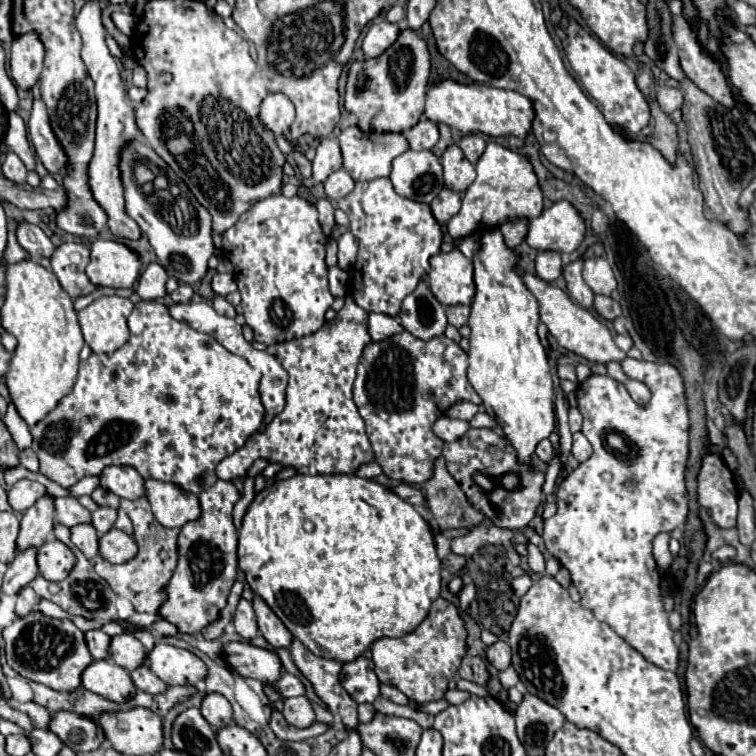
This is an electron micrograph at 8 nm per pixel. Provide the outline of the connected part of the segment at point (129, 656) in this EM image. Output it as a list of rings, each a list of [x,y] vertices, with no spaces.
[[[120,633],[120,635],[114,635],[114,637],[110,639],[108,655],[110,655],[110,659],[112,659],[116,665],[120,665],[120,667],[132,671],[132,669],[136,669],[136,665],[142,665],[142,663],[144,663],[146,649],[144,649],[142,643],[140,643],[136,637],[132,637],[130,633]]]

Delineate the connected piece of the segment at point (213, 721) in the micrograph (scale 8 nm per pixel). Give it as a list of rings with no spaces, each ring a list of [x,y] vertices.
[[[208,693],[208,695],[204,695],[202,705],[200,705],[200,711],[202,711],[202,717],[204,717],[214,729],[232,723],[232,709],[230,709],[228,701],[226,701],[224,697],[220,697],[218,693]]]

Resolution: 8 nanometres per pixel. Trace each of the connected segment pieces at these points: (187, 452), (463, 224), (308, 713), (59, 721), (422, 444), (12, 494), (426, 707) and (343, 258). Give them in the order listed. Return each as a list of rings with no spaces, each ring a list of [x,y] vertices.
[[[138,301],[134,305],[134,311],[128,317],[128,329],[130,329],[130,339],[126,341],[126,345],[122,345],[118,351],[110,353],[110,355],[96,355],[92,353],[86,361],[80,363],[80,371],[78,371],[78,379],[72,387],[72,393],[68,393],[66,397],[60,399],[60,403],[56,405],[56,409],[52,409],[42,421],[38,421],[34,425],[34,429],[30,429],[34,443],[32,443],[32,451],[38,455],[40,459],[40,473],[46,475],[48,479],[56,481],[58,485],[62,485],[64,489],[72,487],[76,481],[80,481],[86,475],[100,475],[104,467],[108,465],[130,465],[134,467],[144,479],[160,479],[160,481],[168,481],[174,483],[178,487],[182,487],[184,491],[190,493],[202,493],[204,489],[212,487],[214,481],[214,469],[216,465],[232,455],[234,451],[238,451],[254,433],[260,431],[262,421],[264,421],[264,405],[260,401],[260,393],[258,393],[258,383],[260,383],[260,375],[248,365],[248,361],[244,361],[242,357],[230,353],[228,349],[224,349],[214,337],[194,331],[192,327],[188,327],[182,321],[176,321],[168,315],[168,309],[164,303],[158,301]]]
[[[488,141],[486,151],[478,159],[476,173],[474,183],[462,195],[462,209],[446,225],[454,239],[464,239],[476,231],[494,229],[514,219],[532,219],[542,213],[544,195],[532,163],[524,155],[496,141]]]
[[[292,697],[292,699],[286,699],[284,701],[284,719],[298,727],[298,729],[306,729],[310,727],[316,717],[314,717],[314,709],[310,705],[310,701],[306,697]]]
[[[58,711],[52,715],[48,729],[60,737],[72,751],[94,751],[100,745],[98,725],[90,717],[82,717],[70,711]]]
[[[402,331],[364,349],[354,381],[354,403],[366,423],[374,461],[382,467],[384,475],[394,481],[418,485],[432,477],[434,459],[442,455],[444,445],[432,433],[434,421],[458,401],[482,403],[468,383],[466,369],[468,355],[444,335],[422,341]]]
[[[22,479],[8,491],[8,501],[14,511],[26,511],[44,495],[46,495],[46,487],[42,483]]]
[[[441,699],[439,701],[424,703],[420,705],[418,710],[435,716],[445,710],[448,706],[449,703],[445,699]]]
[[[346,231],[338,239],[338,267],[340,269],[350,269],[356,261],[356,253],[358,253],[358,241],[350,231]]]

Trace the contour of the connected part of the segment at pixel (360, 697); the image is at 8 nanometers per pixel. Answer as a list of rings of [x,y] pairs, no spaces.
[[[366,657],[346,663],[340,679],[356,703],[372,703],[380,695],[380,681],[374,673],[372,661]]]

